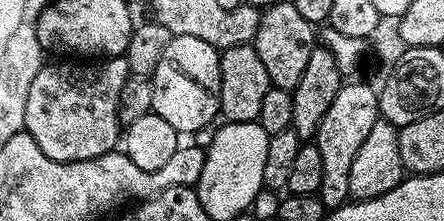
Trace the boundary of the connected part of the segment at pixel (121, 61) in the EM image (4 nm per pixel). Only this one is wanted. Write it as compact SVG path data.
M104 57L99 61L68 62L72 63L45 62L30 81L24 130L54 161L100 159L107 151L117 150L122 139L118 101L130 74L128 61L124 57Z

